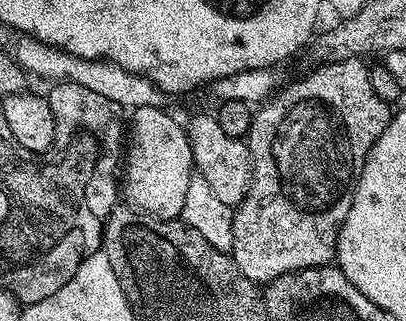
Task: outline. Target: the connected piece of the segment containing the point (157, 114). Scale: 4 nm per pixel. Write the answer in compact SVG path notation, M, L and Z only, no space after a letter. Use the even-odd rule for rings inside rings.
M164 106L132 108L133 120L127 123L127 146L123 151L123 195L130 204L154 219L178 218L186 200L187 187L195 174L189 132L165 112Z

